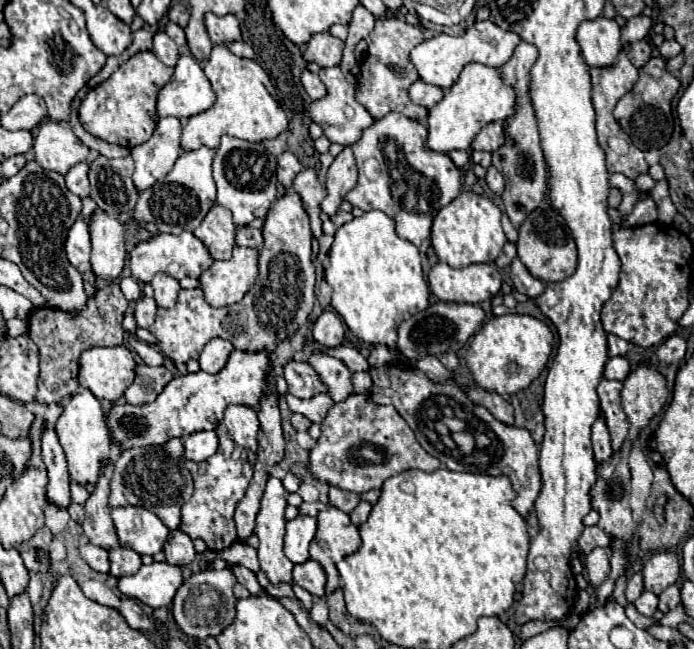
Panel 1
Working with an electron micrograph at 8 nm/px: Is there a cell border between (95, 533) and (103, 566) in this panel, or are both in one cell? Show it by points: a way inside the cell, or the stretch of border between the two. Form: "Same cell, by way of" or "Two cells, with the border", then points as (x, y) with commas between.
Two cells, with the border (83, 539), (87, 539), (89, 542), (91, 542), (92, 545), (101, 546), (101, 548), (104, 548), (108, 551)

